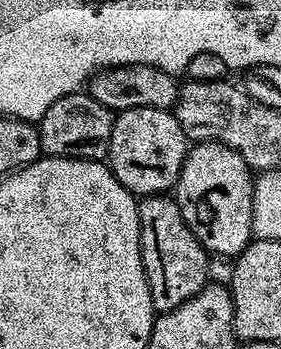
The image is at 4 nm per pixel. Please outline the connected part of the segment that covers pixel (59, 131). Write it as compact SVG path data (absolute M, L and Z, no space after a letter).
M86 90L68 94L60 98L60 102L52 102L41 120L37 121L42 151L48 156L105 161L110 155L114 117L115 113L103 101L101 104L96 97L89 96Z

